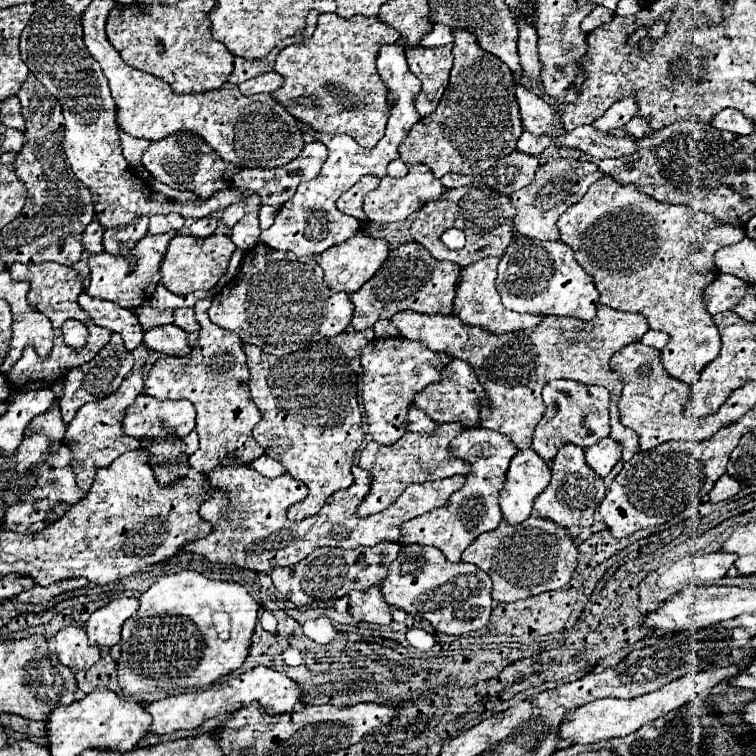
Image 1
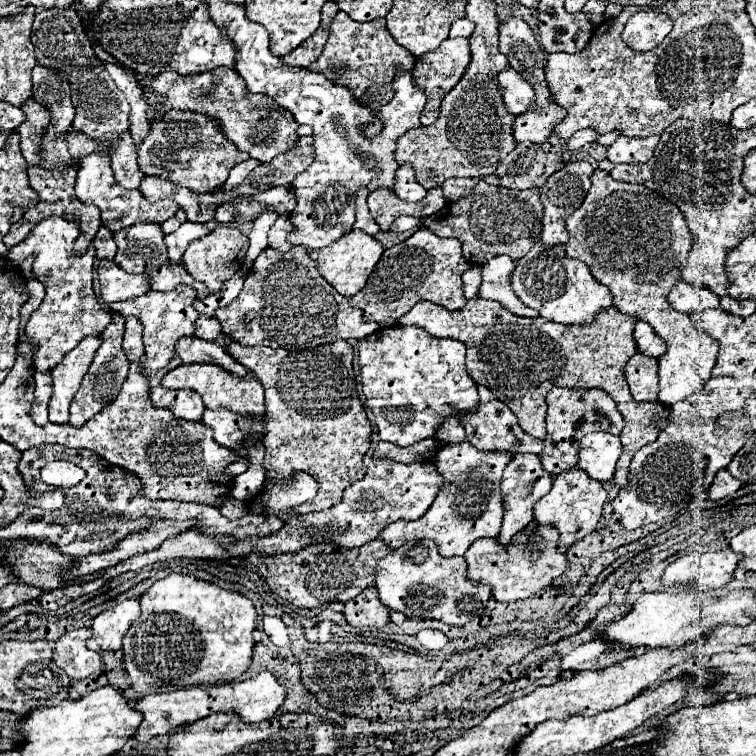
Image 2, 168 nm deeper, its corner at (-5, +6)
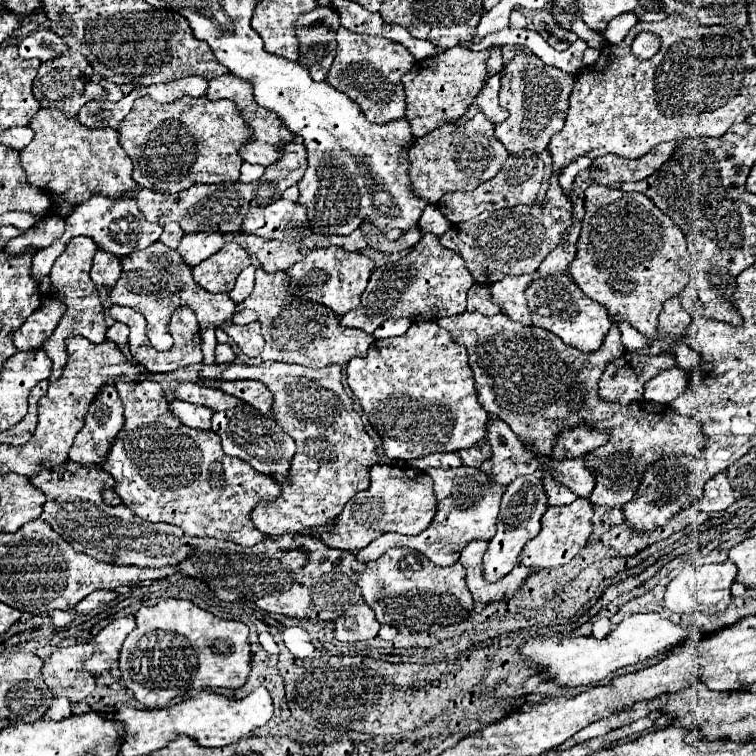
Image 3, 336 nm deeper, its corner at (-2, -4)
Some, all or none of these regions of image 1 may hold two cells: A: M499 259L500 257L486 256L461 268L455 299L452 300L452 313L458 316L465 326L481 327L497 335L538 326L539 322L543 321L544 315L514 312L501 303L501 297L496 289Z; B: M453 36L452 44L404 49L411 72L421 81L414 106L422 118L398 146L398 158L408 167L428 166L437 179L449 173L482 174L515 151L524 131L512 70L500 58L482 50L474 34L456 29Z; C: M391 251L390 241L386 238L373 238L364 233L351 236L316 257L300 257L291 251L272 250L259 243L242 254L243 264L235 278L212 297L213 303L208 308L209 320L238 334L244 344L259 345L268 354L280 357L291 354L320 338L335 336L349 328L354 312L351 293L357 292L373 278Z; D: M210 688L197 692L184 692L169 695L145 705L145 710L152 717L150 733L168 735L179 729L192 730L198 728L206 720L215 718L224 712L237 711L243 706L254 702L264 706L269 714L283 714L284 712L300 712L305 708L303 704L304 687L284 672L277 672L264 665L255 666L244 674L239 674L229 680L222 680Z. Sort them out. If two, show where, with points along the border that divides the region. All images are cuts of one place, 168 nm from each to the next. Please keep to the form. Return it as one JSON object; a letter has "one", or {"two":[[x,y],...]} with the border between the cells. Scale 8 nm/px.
{"A":"one","B":{"two":[[452,44],[452,63],[446,88],[436,108],[428,115],[422,117]]},"C":{"two":[[316,257],[316,262],[322,270],[324,281],[332,289],[345,291],[349,295]]},"D":"one"}

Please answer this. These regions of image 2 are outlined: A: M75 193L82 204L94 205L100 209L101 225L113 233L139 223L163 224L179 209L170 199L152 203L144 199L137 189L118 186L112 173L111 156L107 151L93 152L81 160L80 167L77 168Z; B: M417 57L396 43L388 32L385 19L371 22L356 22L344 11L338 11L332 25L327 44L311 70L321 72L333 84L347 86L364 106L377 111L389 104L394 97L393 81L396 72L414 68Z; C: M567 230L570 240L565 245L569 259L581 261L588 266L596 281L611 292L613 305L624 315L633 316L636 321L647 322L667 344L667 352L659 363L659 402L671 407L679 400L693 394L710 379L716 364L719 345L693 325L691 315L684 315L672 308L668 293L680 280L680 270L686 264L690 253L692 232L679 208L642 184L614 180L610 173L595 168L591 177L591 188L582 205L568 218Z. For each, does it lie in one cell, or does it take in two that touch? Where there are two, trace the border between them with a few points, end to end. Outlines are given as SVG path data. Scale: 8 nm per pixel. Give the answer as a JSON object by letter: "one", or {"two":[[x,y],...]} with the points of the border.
{"A":"one","B":"one","C":"one"}

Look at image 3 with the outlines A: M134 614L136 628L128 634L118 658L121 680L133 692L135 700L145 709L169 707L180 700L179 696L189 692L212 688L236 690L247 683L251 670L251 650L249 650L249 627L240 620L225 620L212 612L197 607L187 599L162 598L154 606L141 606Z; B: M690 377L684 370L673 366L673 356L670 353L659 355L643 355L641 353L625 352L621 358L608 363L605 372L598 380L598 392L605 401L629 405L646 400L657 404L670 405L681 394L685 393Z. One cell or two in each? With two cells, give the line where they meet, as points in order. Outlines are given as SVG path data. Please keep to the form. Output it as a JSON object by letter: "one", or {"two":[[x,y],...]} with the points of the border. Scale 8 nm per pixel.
{"A":"one","B":{"two":[[673,367],[668,367],[656,373],[644,384],[643,398]]}}

